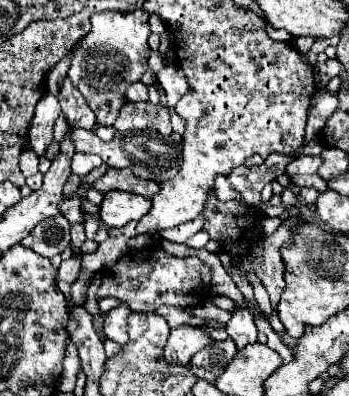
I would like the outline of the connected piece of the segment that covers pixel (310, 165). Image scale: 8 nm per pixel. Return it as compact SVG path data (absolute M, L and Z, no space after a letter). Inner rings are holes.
M301 155L299 159L295 159L295 161L291 161L287 165L287 173L289 175L293 175L293 173L301 173L301 175L305 175L305 173L317 173L317 169L321 167L321 163L323 163L321 155Z

